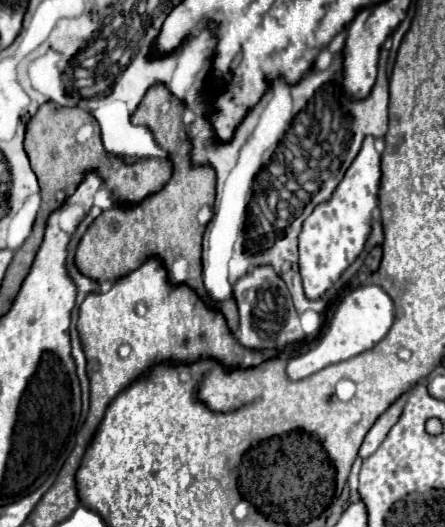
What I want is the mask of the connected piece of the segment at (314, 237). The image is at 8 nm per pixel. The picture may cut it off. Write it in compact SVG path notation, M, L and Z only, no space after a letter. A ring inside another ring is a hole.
M366 136L362 150L358 152L346 176L338 184L329 201L314 208L306 218L300 234L300 274L304 282L304 292L310 300L320 298L356 260L362 252L364 242L370 234L372 210L378 204L378 184L380 184L380 154L374 148L374 138Z

